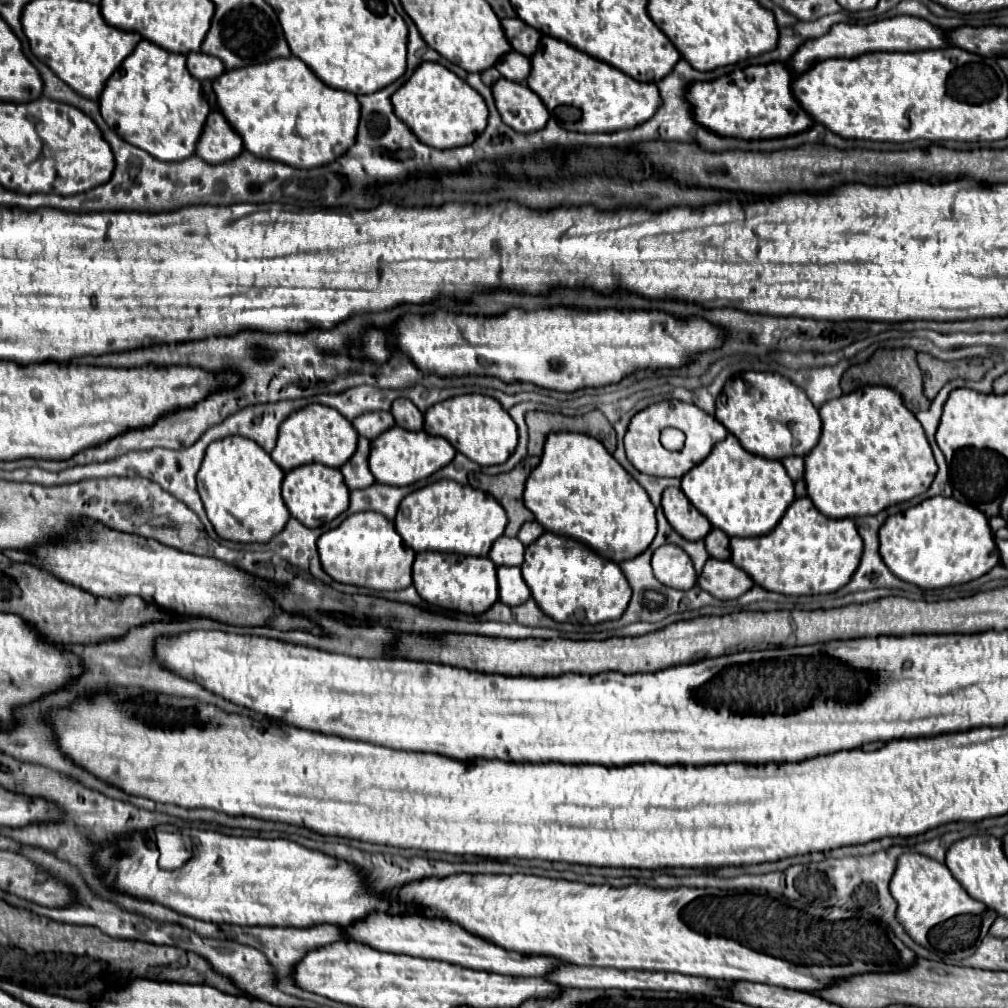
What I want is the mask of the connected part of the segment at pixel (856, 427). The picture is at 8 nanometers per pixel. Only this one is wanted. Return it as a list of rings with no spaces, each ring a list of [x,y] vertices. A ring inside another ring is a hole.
[[[862,386],[850,394],[826,402],[820,408],[822,430],[816,448],[804,458],[806,488],[814,506],[830,518],[854,518],[878,514],[886,506],[910,500],[926,492],[934,480],[938,466],[926,440],[922,424],[904,406],[902,396],[886,386]]]

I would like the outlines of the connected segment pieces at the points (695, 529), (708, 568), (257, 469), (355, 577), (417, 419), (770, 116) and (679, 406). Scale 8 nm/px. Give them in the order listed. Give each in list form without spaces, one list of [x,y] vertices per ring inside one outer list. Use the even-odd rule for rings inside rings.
[[[668,488],[662,494],[662,510],[670,526],[686,540],[702,540],[710,530],[710,522],[702,516],[680,488]]]
[[[716,558],[706,560],[698,584],[720,600],[736,600],[754,586],[752,578],[742,568],[734,566],[730,560]]]
[[[226,436],[212,442],[206,450],[198,472],[198,494],[220,538],[234,542],[270,542],[290,520],[290,512],[280,494],[282,480],[284,470],[254,440]]]
[[[358,512],[346,518],[338,528],[324,532],[318,538],[322,568],[336,582],[364,586],[370,590],[404,590],[412,584],[414,550],[402,544],[392,522],[378,512]]]
[[[400,398],[392,404],[392,416],[396,418],[396,424],[406,430],[422,430],[424,424],[424,414],[408,400]]]
[[[780,62],[766,64],[766,66],[748,66],[746,70],[734,70],[728,76],[720,76],[712,82],[692,82],[686,90],[686,102],[690,104],[694,112],[694,120],[710,132],[718,136],[734,136],[734,138],[746,138],[746,140],[766,140],[766,138],[782,138],[790,134],[804,132],[812,126],[810,116],[798,108],[798,102],[794,96],[790,96],[790,72],[782,68]]]
[[[666,400],[654,406],[648,406],[646,410],[638,412],[628,426],[628,432],[624,436],[624,446],[626,446],[626,456],[632,462],[632,466],[650,476],[664,476],[664,478],[682,478],[688,470],[692,470],[698,462],[702,462],[710,450],[728,436],[728,430],[710,414],[702,412],[694,404],[686,404],[680,400]],[[666,426],[674,426],[686,434],[684,448],[680,452],[670,452],[660,444],[660,432]]]

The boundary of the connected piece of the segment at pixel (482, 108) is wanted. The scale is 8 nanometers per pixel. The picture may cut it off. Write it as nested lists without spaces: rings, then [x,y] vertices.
[[[422,62],[410,80],[392,96],[396,116],[418,136],[420,142],[444,150],[472,144],[486,128],[488,108],[478,92],[456,74],[436,62]]]

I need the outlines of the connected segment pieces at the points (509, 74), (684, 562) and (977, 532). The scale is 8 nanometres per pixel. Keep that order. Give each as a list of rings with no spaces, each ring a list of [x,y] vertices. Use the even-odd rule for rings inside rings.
[[[512,50],[496,62],[496,70],[512,82],[524,82],[530,74],[530,58]]]
[[[664,544],[654,550],[652,570],[664,586],[672,586],[678,590],[690,590],[696,582],[696,572],[690,556],[674,544]]]
[[[944,496],[890,516],[880,528],[880,556],[894,576],[926,590],[976,580],[1000,560],[988,518],[978,508]]]

